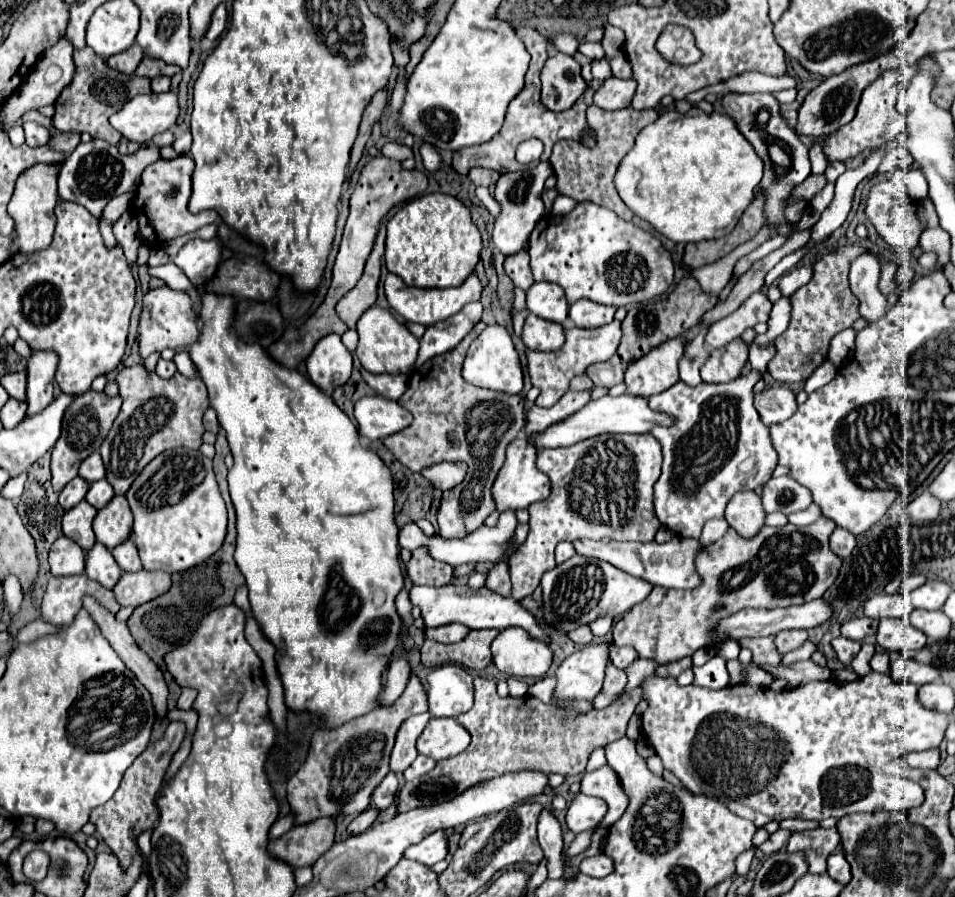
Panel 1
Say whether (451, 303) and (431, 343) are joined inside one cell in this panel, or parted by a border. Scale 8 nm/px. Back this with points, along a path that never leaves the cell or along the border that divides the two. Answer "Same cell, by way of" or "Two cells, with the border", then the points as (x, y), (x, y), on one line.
Two cells, with the border (427, 328), (435, 323), (445, 322), (445, 319), (458, 314), (469, 303), (480, 301)

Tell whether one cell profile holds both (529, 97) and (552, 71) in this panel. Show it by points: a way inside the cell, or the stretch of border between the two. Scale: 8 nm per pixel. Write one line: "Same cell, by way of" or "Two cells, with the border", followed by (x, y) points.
Two cells, with the border (548, 57), (540, 74), (542, 83), (541, 101), (551, 111), (564, 111), (570, 109), (582, 98)

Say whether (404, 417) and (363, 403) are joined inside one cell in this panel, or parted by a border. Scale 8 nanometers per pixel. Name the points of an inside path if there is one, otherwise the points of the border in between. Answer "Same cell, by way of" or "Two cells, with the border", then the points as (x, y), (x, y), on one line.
Same cell, by way of (385, 407)

